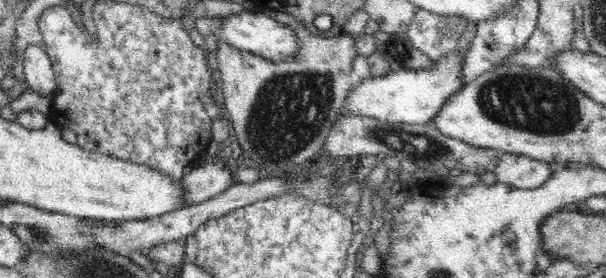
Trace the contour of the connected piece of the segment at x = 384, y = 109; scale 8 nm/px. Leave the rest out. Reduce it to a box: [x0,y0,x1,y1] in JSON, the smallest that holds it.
[343,50,466,124]

